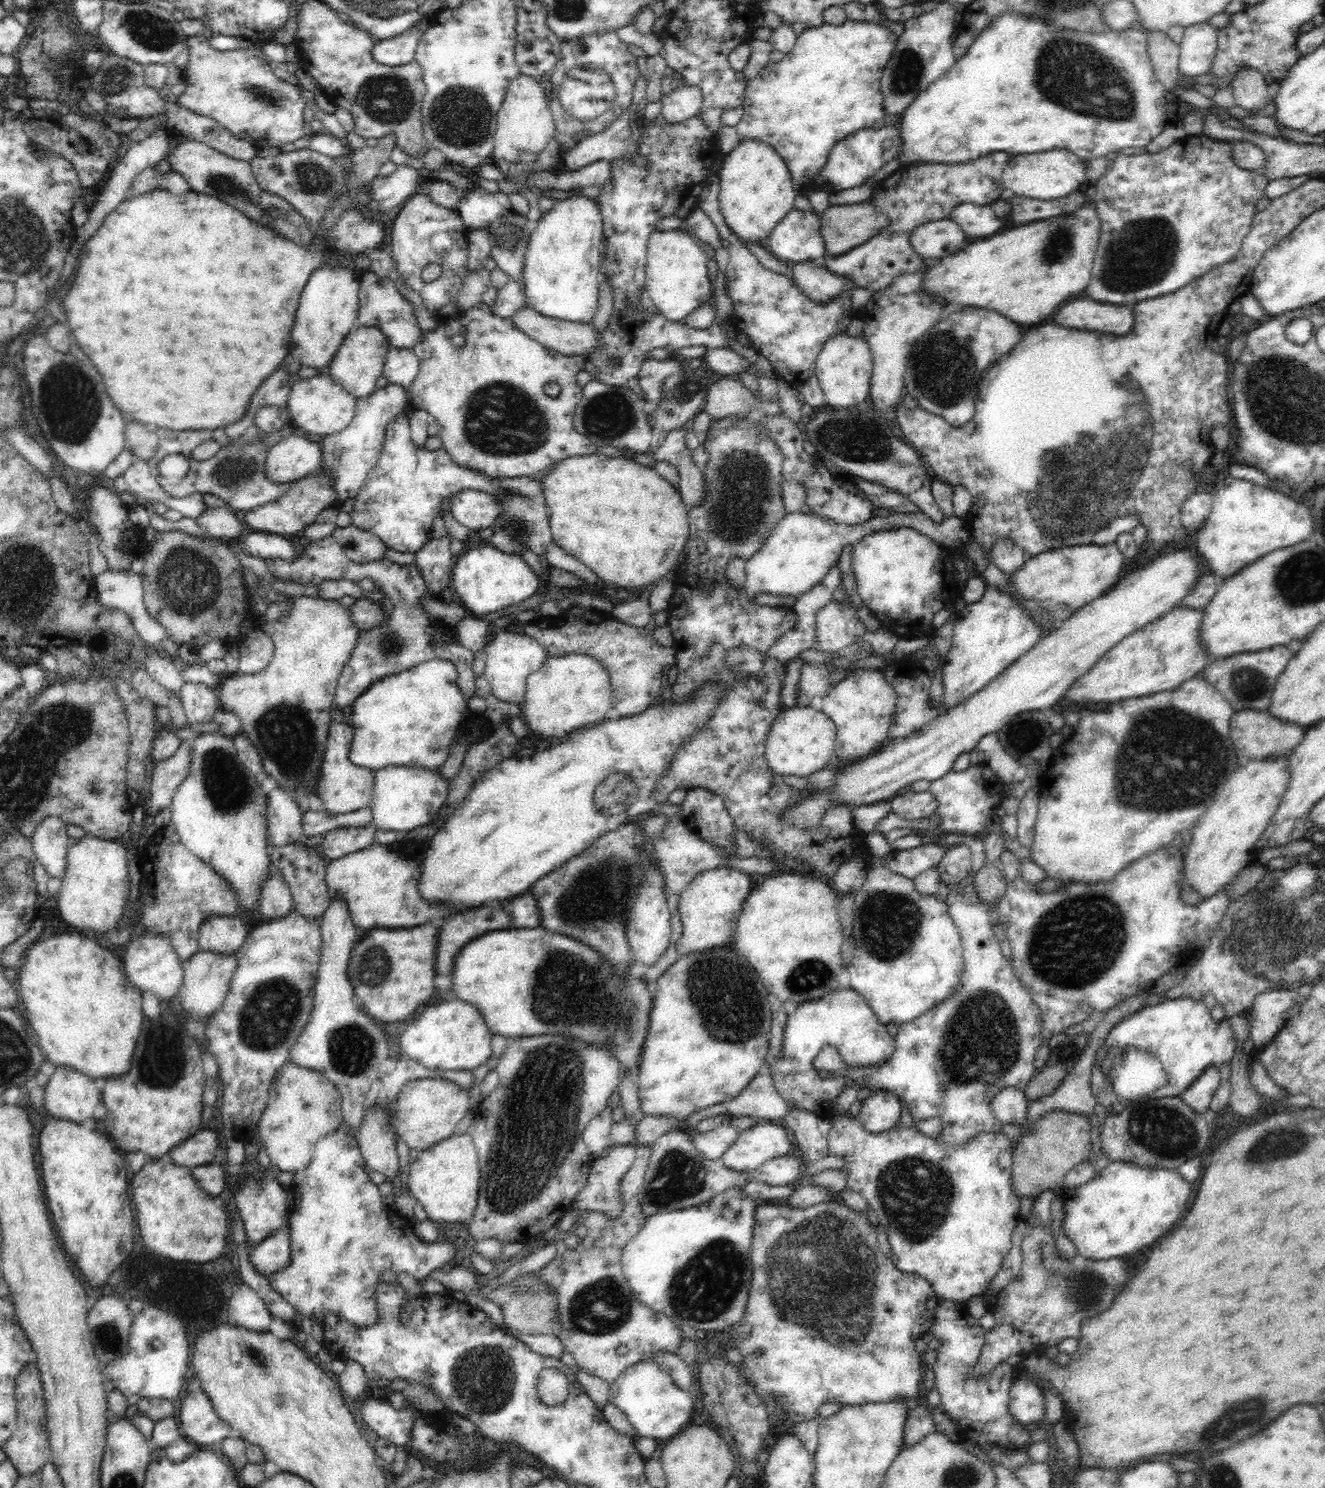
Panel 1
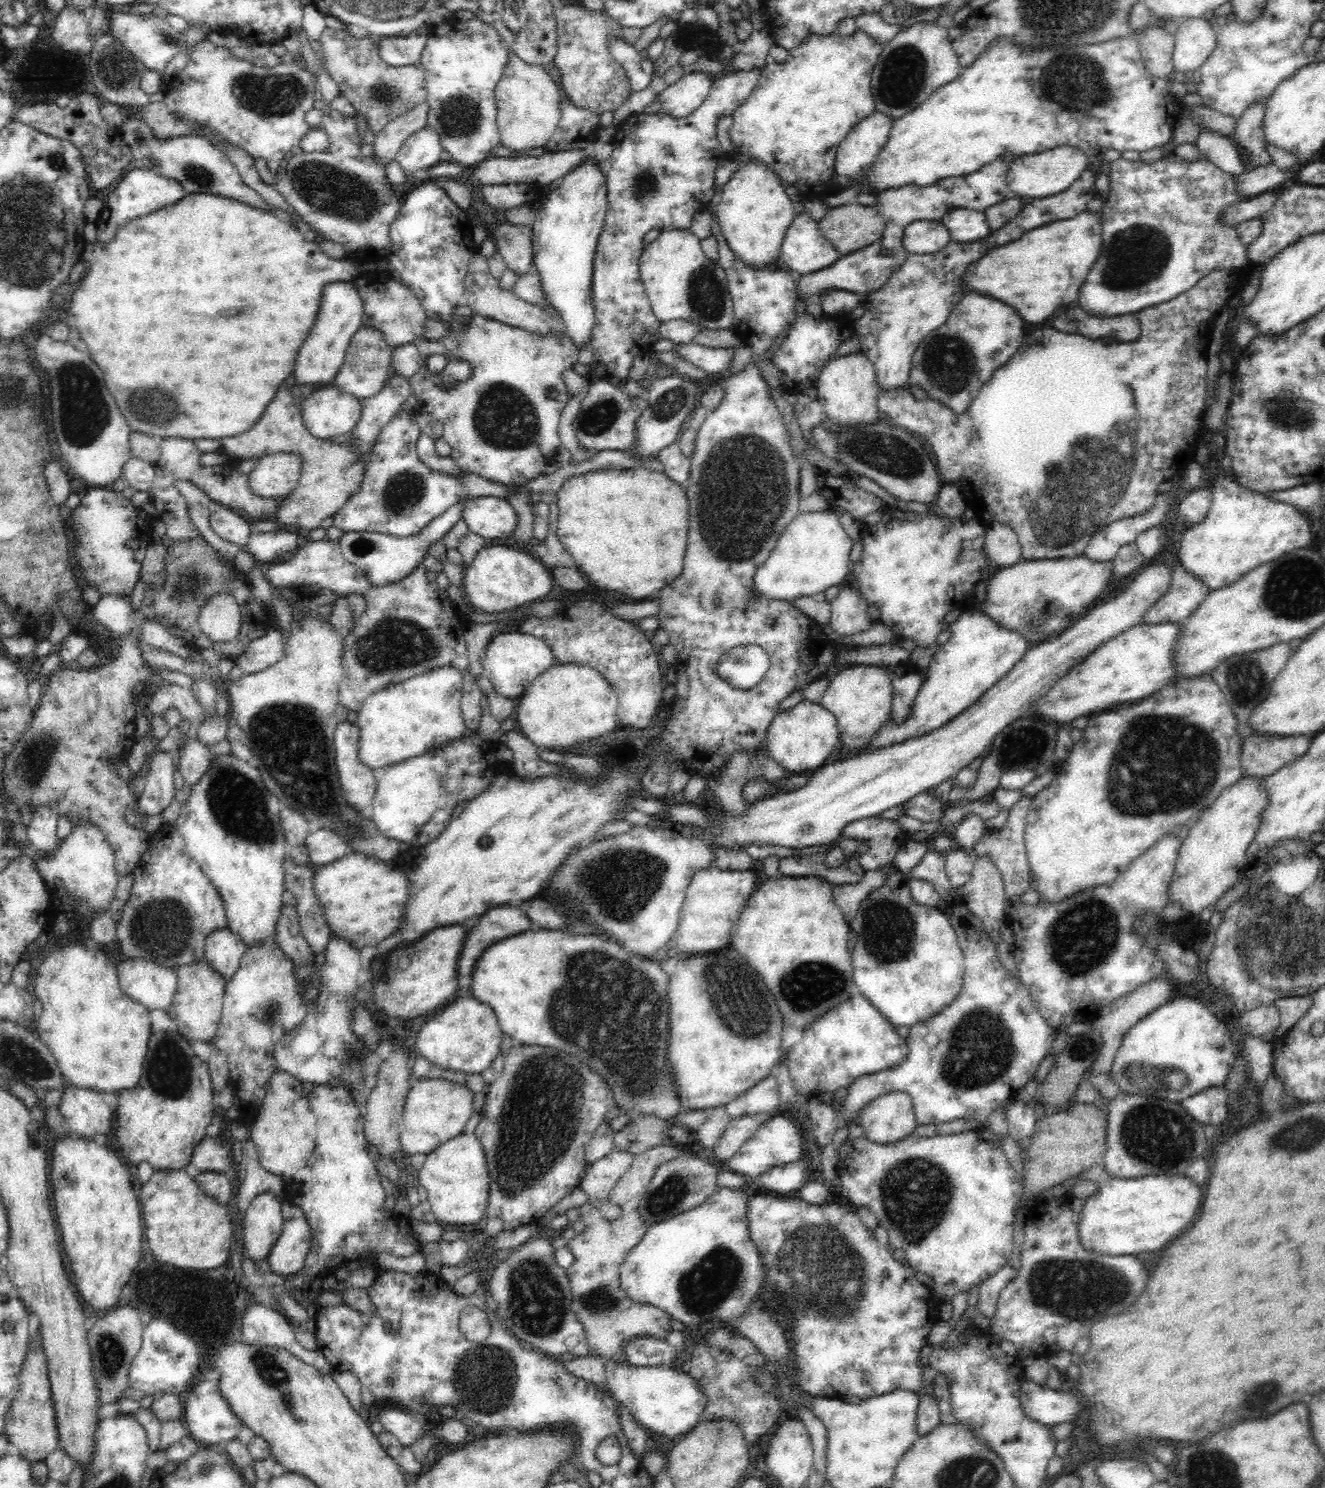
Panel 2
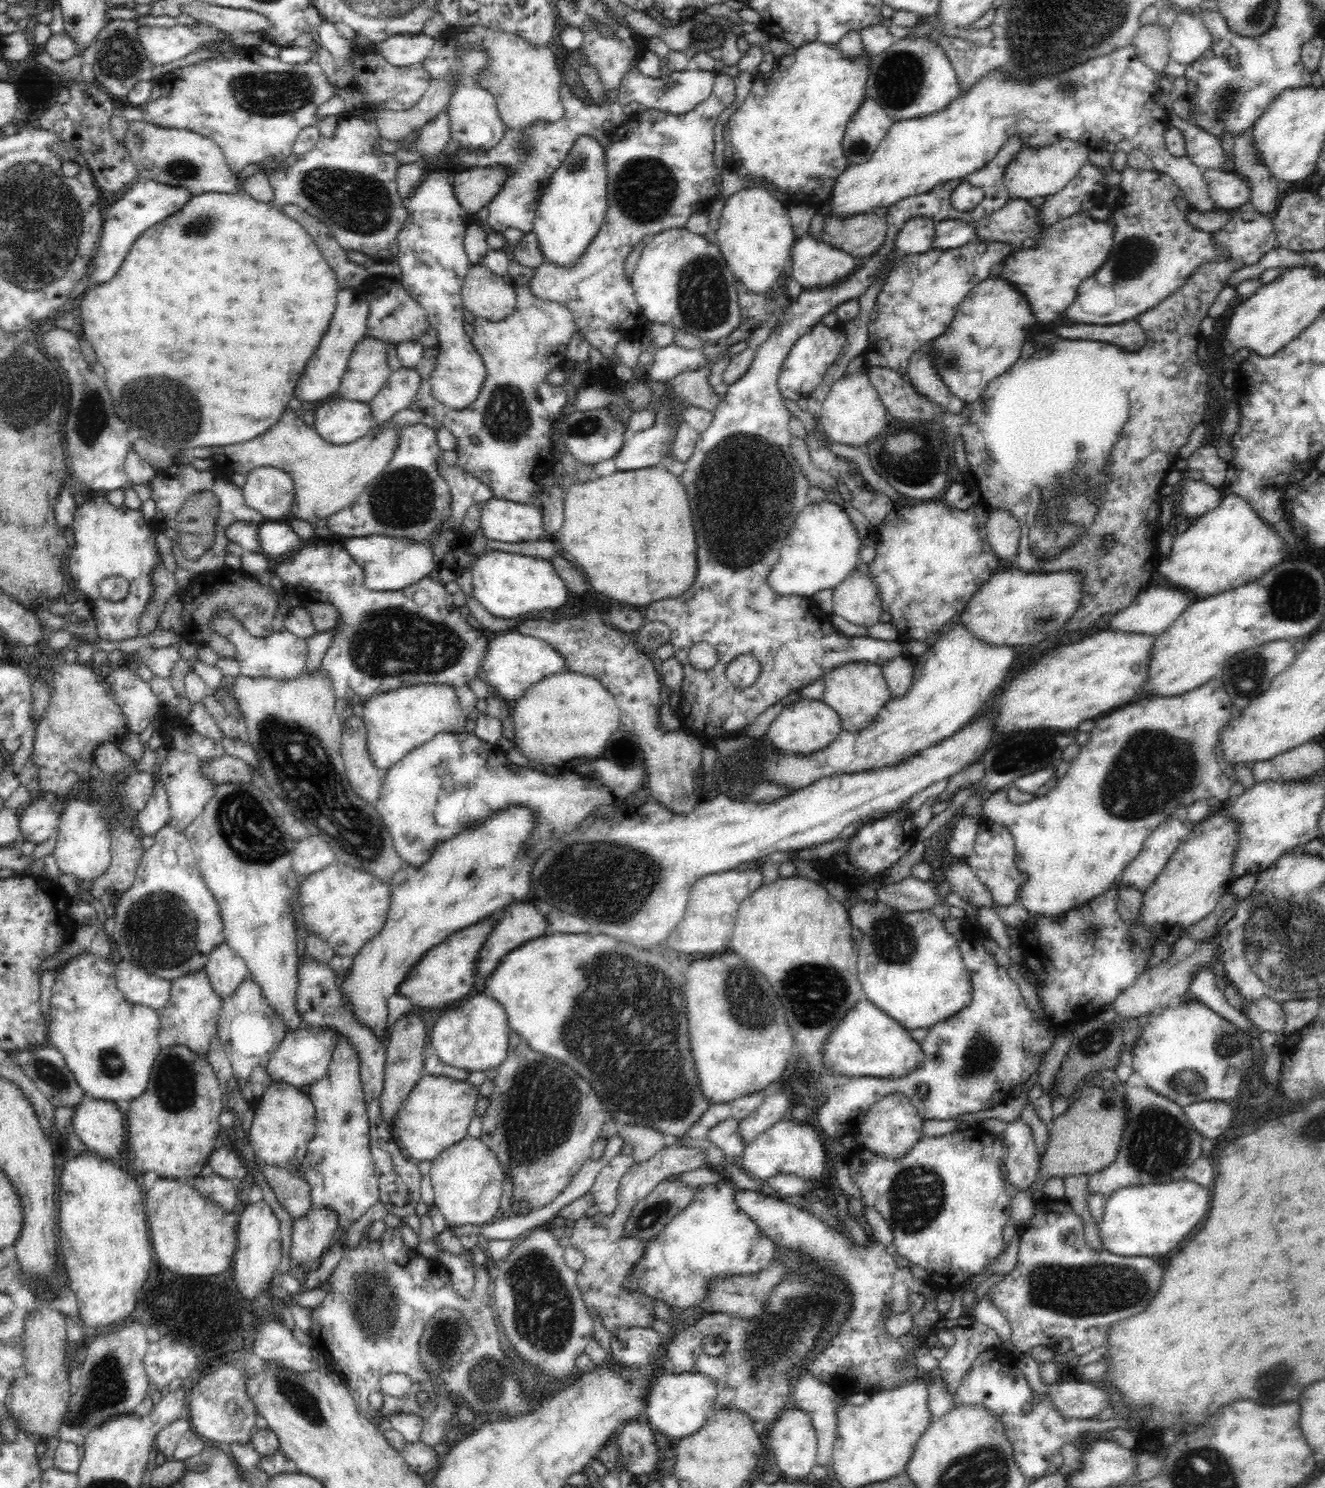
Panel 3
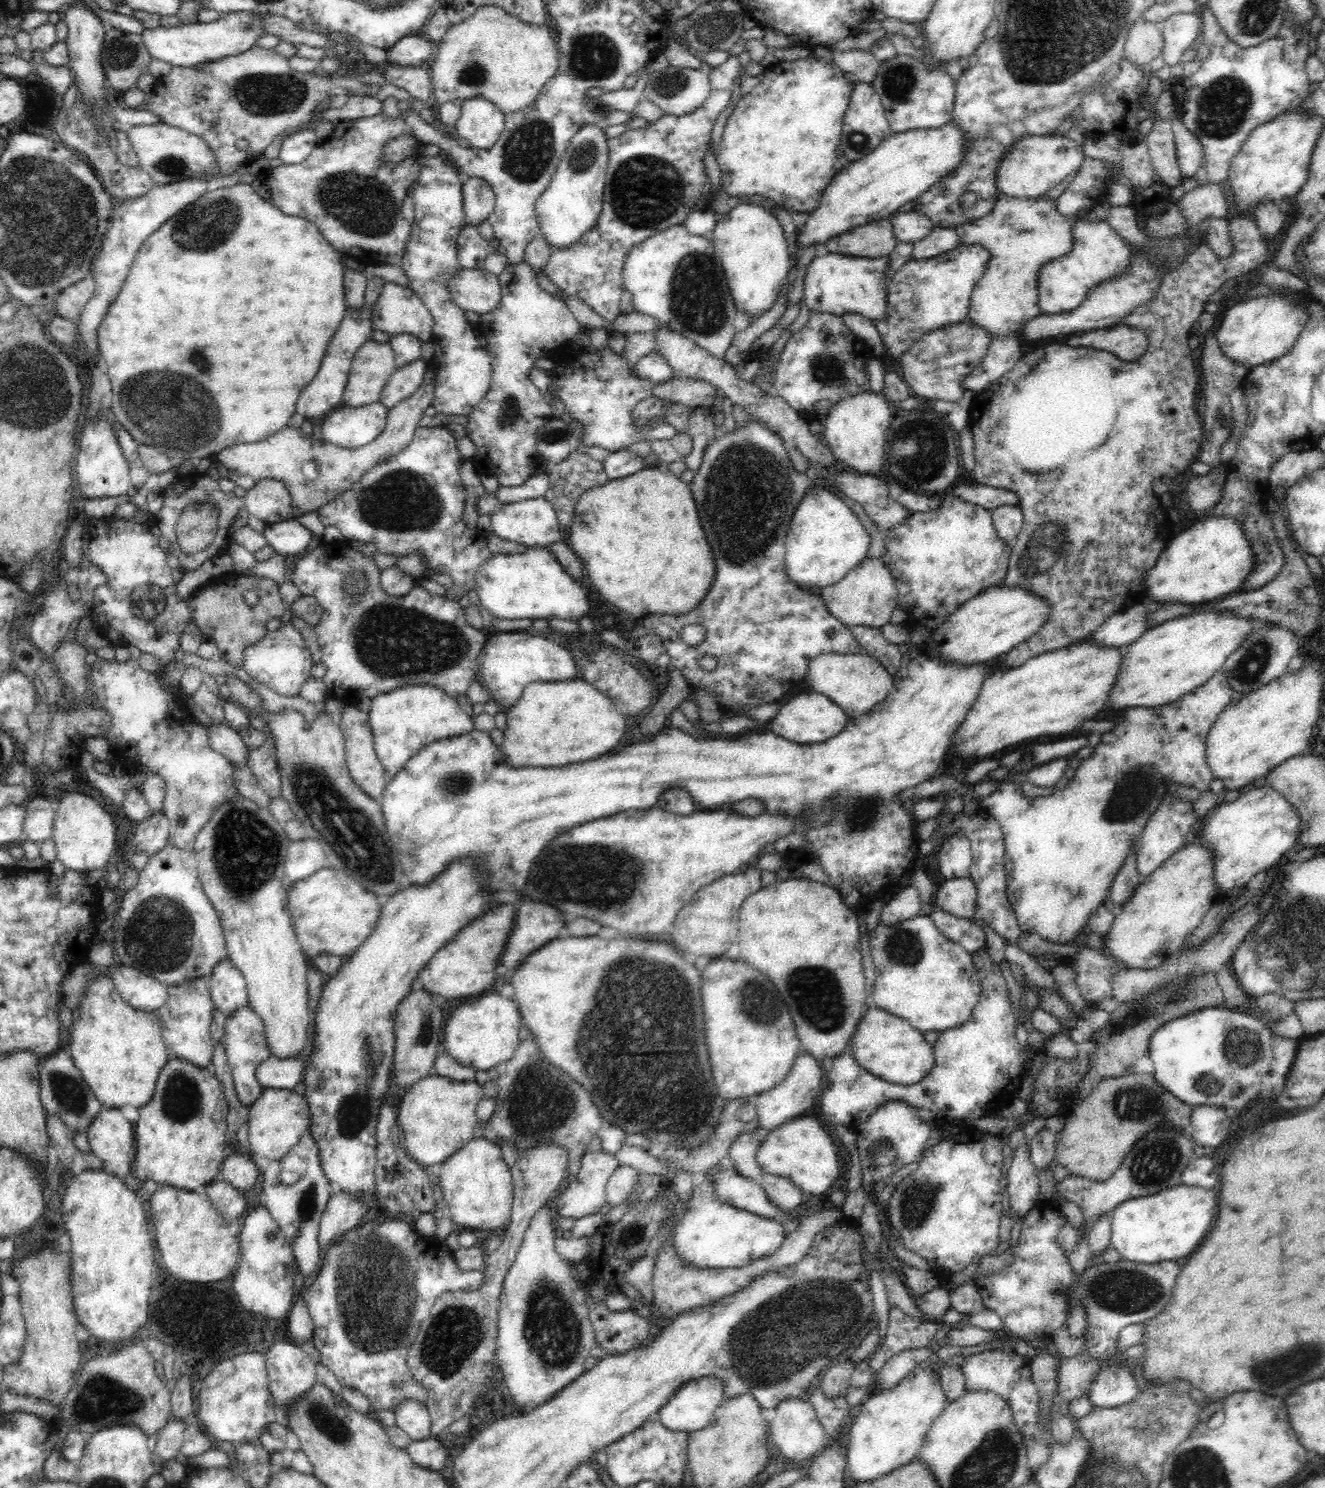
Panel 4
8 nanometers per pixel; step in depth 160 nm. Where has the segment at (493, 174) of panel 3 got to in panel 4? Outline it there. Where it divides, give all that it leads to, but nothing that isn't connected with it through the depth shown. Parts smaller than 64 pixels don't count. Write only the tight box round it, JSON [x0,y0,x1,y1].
[461,177,494,226]

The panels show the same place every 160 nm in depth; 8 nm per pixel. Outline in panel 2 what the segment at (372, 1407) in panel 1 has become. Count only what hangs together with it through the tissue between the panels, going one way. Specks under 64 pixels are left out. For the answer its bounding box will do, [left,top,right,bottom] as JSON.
[378,1408,428,1446]

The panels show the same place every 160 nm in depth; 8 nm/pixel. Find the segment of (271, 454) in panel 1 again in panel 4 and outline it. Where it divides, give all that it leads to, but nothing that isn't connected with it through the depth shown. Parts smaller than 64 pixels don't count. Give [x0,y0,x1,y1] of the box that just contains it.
[243,478,292,524]

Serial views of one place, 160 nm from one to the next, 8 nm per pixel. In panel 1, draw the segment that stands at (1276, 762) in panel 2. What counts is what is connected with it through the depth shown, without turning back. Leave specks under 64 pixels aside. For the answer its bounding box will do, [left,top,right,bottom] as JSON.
[1228,708,1305,760]

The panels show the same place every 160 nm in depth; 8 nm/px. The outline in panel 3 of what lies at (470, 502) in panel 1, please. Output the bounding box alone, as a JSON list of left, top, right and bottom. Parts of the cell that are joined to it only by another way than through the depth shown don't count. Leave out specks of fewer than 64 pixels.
[480,498,554,545]

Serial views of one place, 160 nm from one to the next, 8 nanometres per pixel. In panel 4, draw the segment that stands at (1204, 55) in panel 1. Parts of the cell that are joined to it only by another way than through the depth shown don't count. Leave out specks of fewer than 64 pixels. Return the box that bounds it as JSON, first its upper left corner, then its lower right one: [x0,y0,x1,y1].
[1161,13,1202,67]

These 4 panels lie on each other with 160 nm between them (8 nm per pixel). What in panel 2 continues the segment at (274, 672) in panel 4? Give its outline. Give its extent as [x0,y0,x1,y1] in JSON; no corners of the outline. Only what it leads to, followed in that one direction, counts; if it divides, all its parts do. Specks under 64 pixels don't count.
[198,593,285,673]

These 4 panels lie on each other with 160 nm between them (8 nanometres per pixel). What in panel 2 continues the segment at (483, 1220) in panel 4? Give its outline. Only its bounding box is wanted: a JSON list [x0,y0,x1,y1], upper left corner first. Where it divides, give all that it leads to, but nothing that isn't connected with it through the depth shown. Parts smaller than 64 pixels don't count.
[415,1133,488,1224]

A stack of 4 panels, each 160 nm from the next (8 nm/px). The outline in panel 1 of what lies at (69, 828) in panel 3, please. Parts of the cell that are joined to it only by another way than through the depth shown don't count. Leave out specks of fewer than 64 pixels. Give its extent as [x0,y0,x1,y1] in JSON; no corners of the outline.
[55,835,131,936]

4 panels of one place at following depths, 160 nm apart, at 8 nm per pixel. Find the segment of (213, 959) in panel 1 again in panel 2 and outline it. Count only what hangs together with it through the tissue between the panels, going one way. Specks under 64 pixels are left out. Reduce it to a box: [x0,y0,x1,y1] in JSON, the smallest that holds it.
[167,958,227,1042]

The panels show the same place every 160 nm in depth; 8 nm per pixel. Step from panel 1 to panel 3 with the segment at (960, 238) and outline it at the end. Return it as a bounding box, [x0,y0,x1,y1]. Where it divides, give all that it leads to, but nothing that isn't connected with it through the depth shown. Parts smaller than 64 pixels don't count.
[895,217,935,254]

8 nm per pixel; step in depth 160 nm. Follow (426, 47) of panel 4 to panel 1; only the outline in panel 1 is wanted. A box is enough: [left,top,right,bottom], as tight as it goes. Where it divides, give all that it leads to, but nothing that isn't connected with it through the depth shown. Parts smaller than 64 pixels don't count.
[371,18,430,65]

